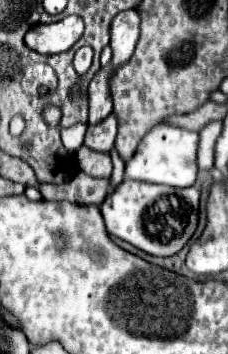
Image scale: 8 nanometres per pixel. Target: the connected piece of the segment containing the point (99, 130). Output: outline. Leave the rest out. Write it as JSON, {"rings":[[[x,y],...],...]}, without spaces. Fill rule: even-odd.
{"rings":[[[111,113],[99,125],[89,125],[87,127],[85,145],[91,147],[93,151],[109,153],[111,147],[115,145],[115,135],[117,135],[117,117],[115,117],[115,113]]]}

